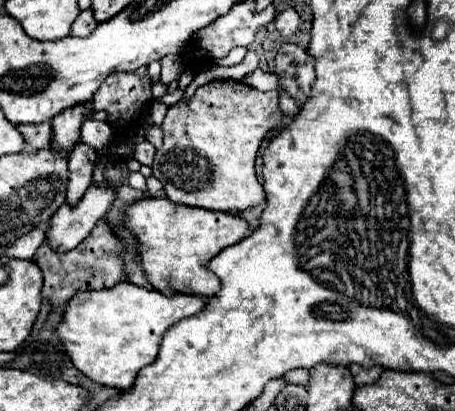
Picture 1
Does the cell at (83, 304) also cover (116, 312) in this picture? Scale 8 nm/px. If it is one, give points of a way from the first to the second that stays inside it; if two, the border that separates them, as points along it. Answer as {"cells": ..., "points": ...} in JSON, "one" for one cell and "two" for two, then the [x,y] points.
{"cells":"one","points":[[100,314]]}

